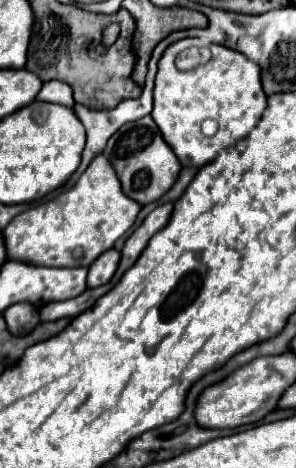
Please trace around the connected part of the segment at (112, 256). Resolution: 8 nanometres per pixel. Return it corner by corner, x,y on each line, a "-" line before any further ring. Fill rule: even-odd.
114,248
98,256
98,260
92,262
92,266
88,268
88,288
98,288
106,284
118,268
118,260
120,260
120,252
116,252

